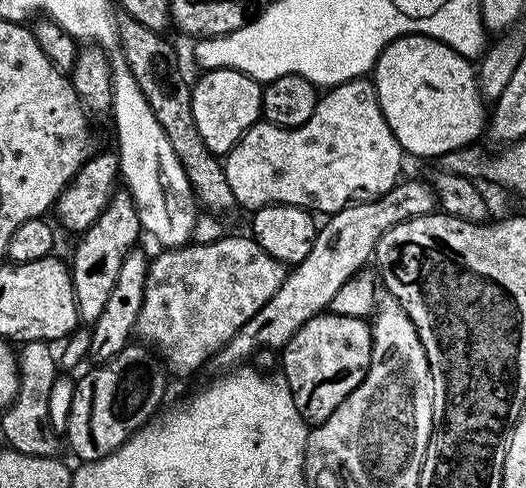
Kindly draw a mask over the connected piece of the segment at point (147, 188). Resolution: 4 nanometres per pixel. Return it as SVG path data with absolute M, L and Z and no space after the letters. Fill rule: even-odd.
M121 55L113 58L110 82L114 88L112 118L114 129L118 132L116 152L118 167L124 178L124 189L137 205L143 226L148 227L155 217L162 221L162 230L158 233L159 239L166 241L162 243L170 247L185 245L191 240L196 220L196 198L193 187L188 183L188 175L184 175L184 167L176 159L176 151L172 151L168 135L164 135L156 115L152 115L152 107L148 107L144 91L140 91Z

